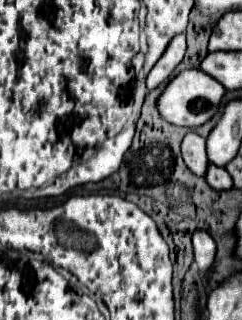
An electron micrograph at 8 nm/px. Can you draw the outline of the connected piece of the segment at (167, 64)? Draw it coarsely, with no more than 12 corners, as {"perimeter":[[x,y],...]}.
{"perimeter":[[185,34],[171,46],[147,76],[147,88],[165,82],[185,56]]}

